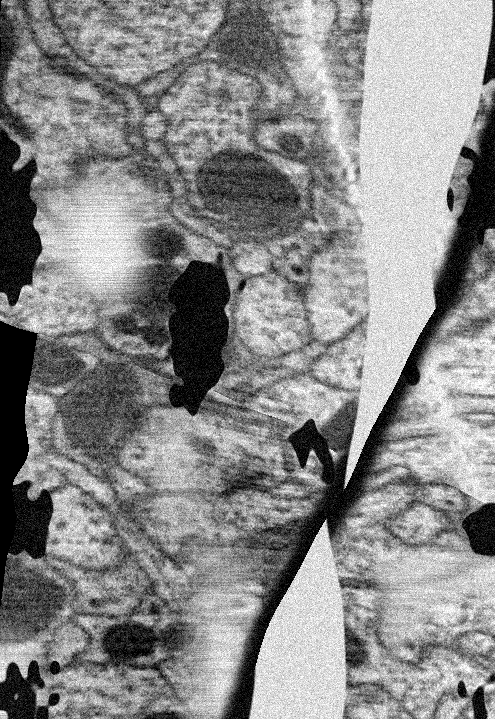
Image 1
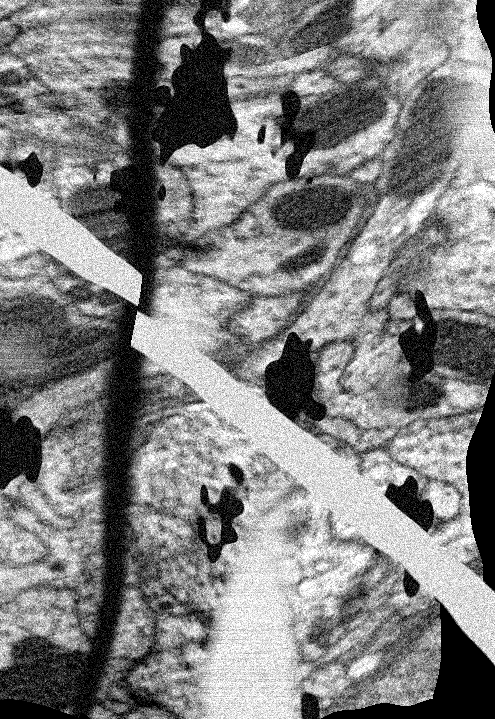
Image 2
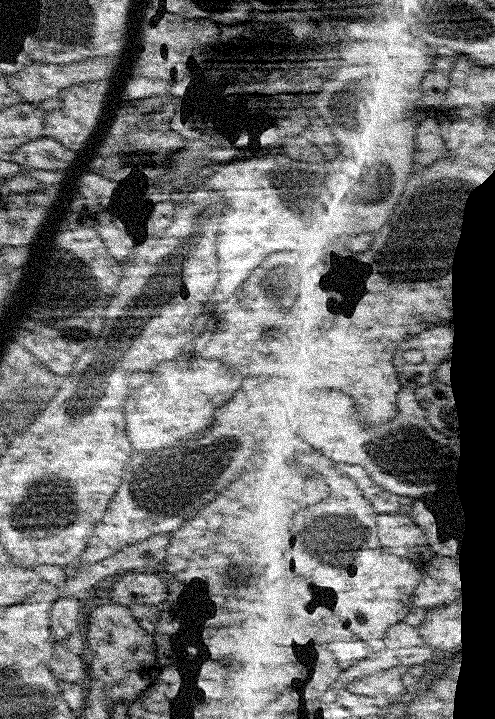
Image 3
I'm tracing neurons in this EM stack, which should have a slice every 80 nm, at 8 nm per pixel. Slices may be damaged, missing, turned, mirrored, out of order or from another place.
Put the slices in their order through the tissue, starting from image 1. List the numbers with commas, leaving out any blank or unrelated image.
1, 2, 3

